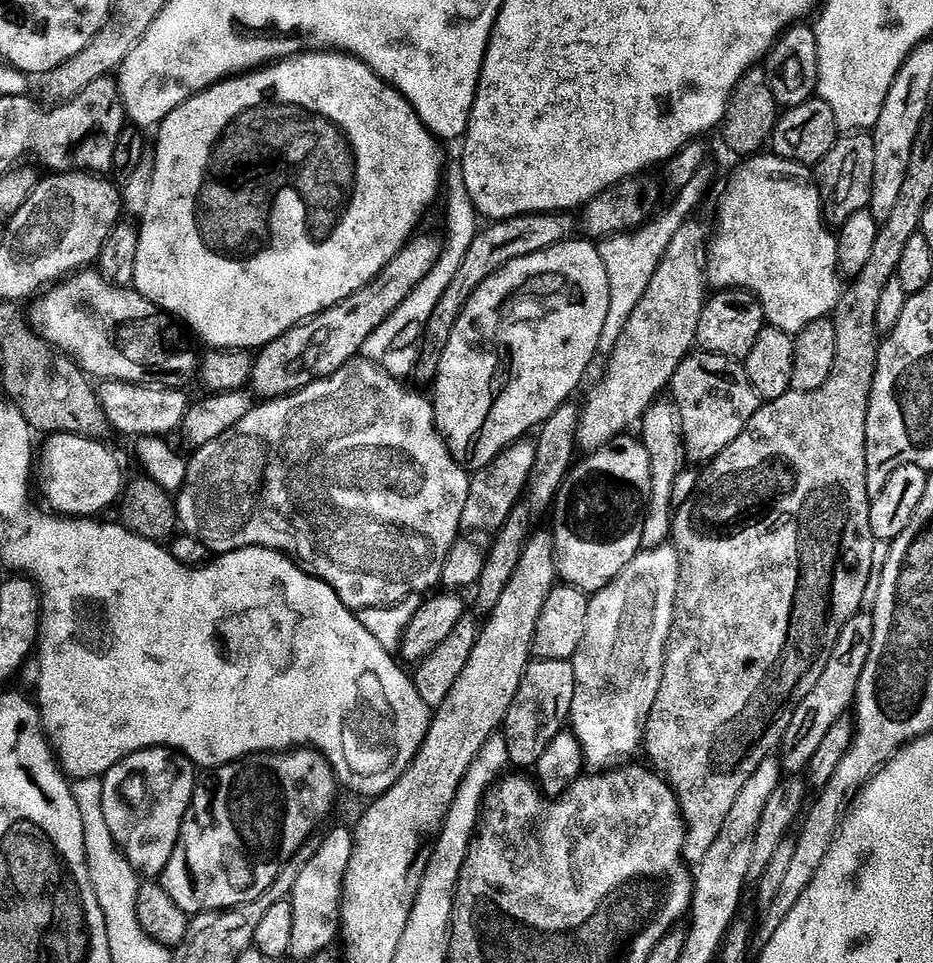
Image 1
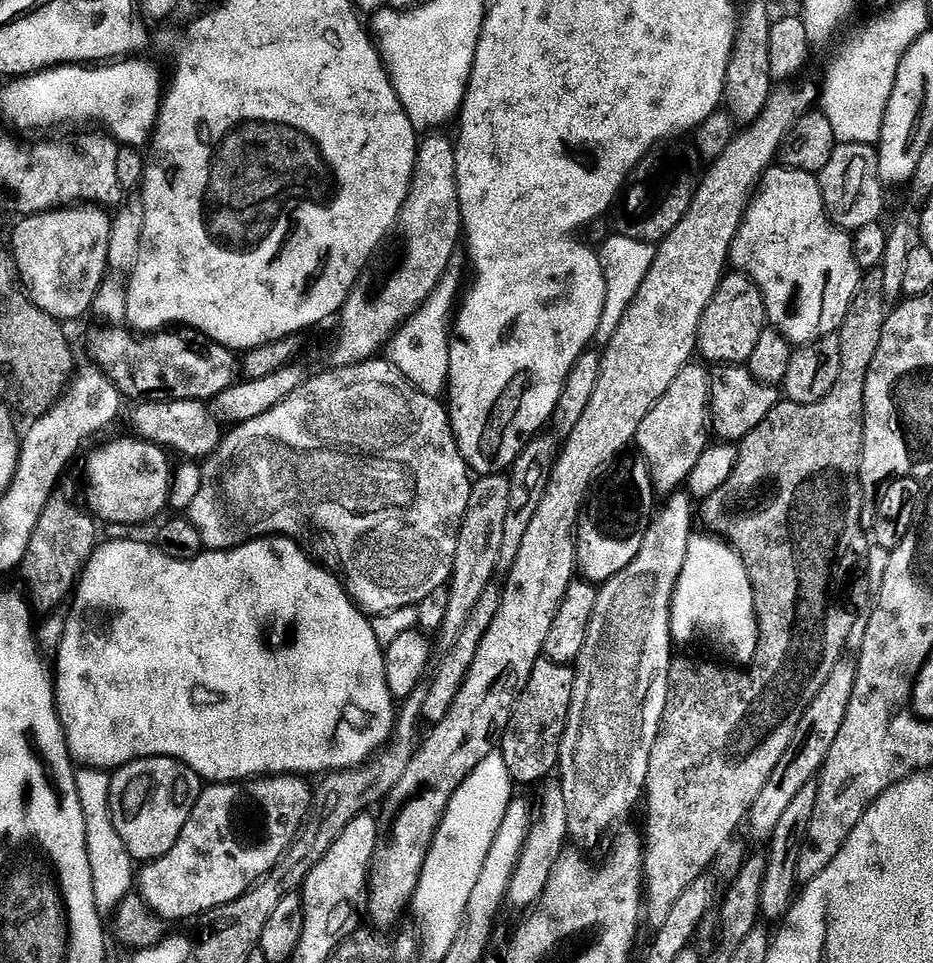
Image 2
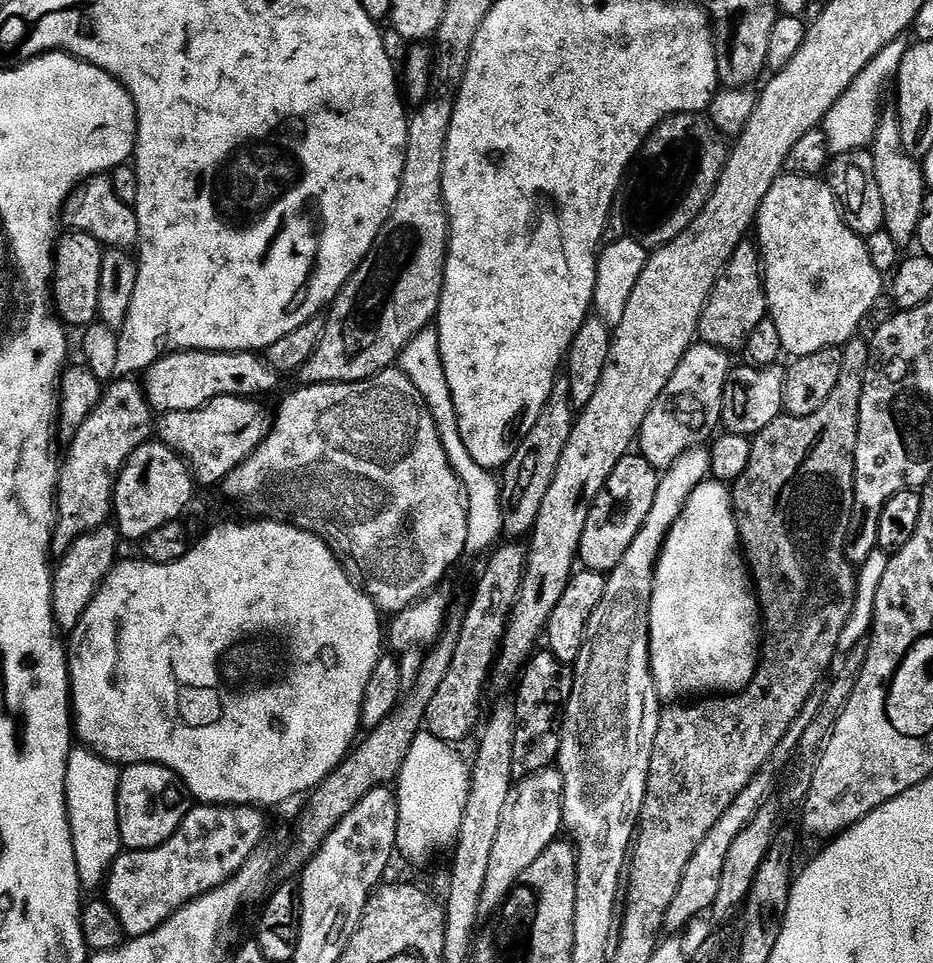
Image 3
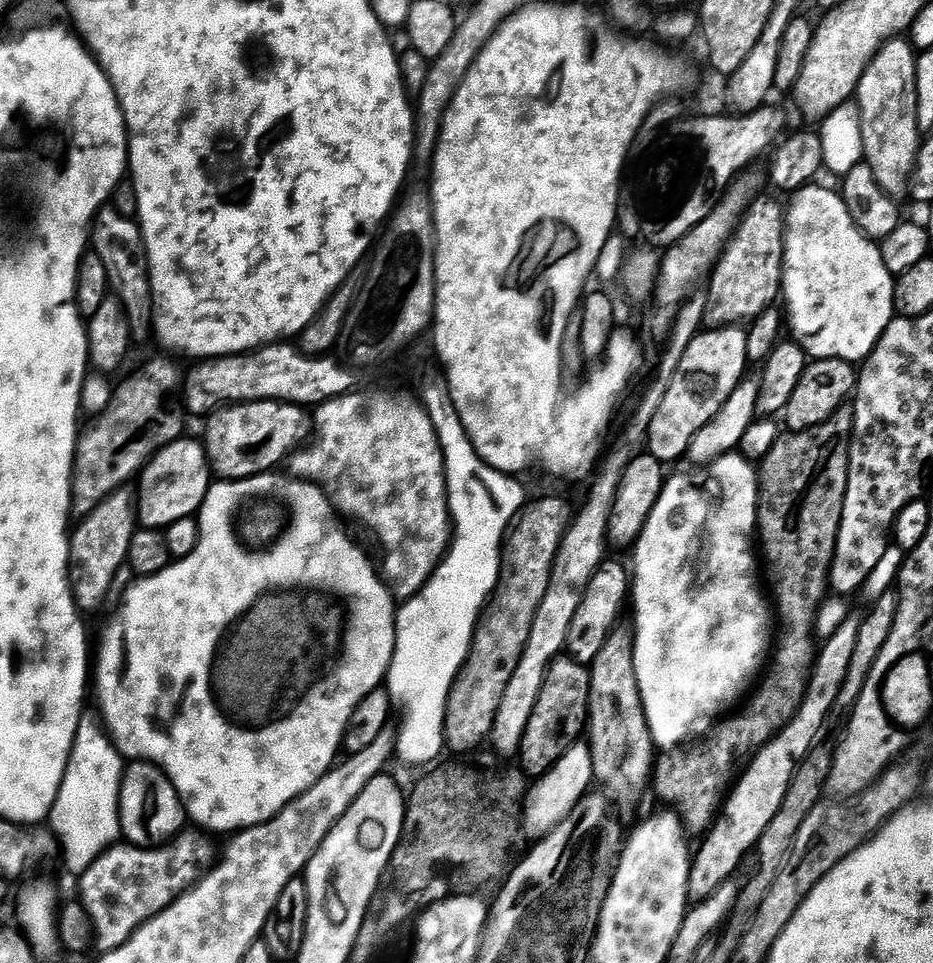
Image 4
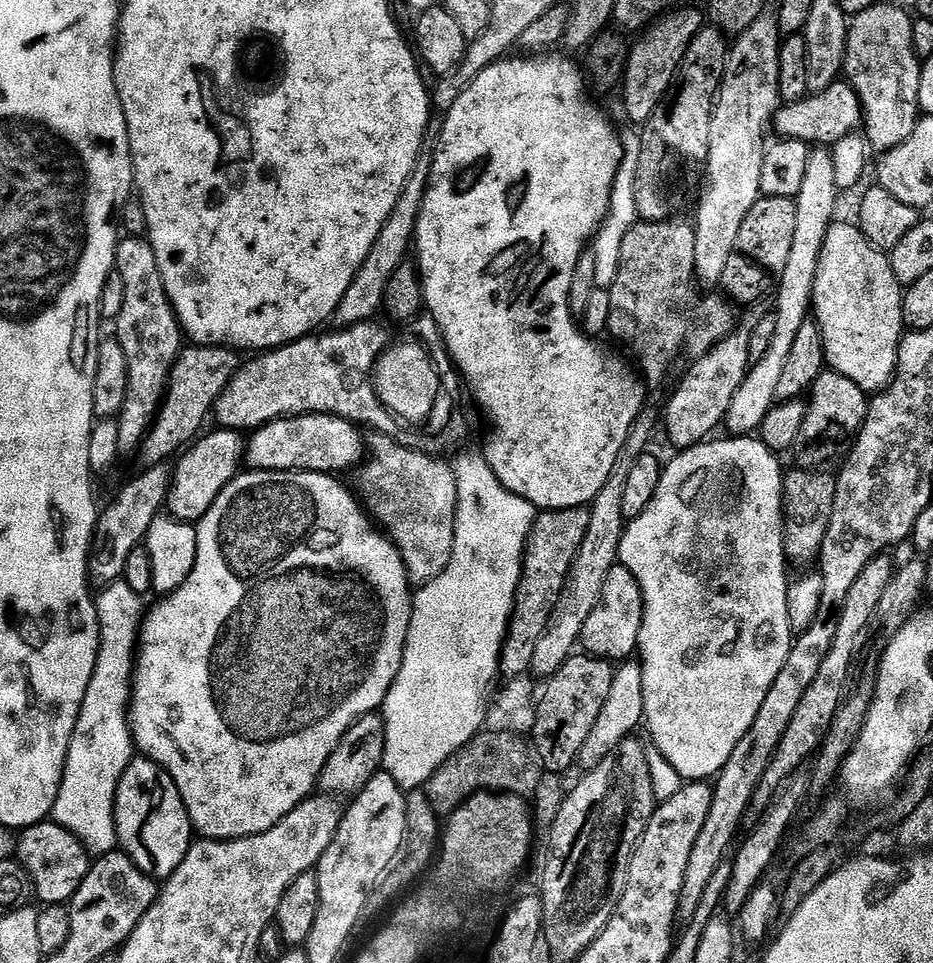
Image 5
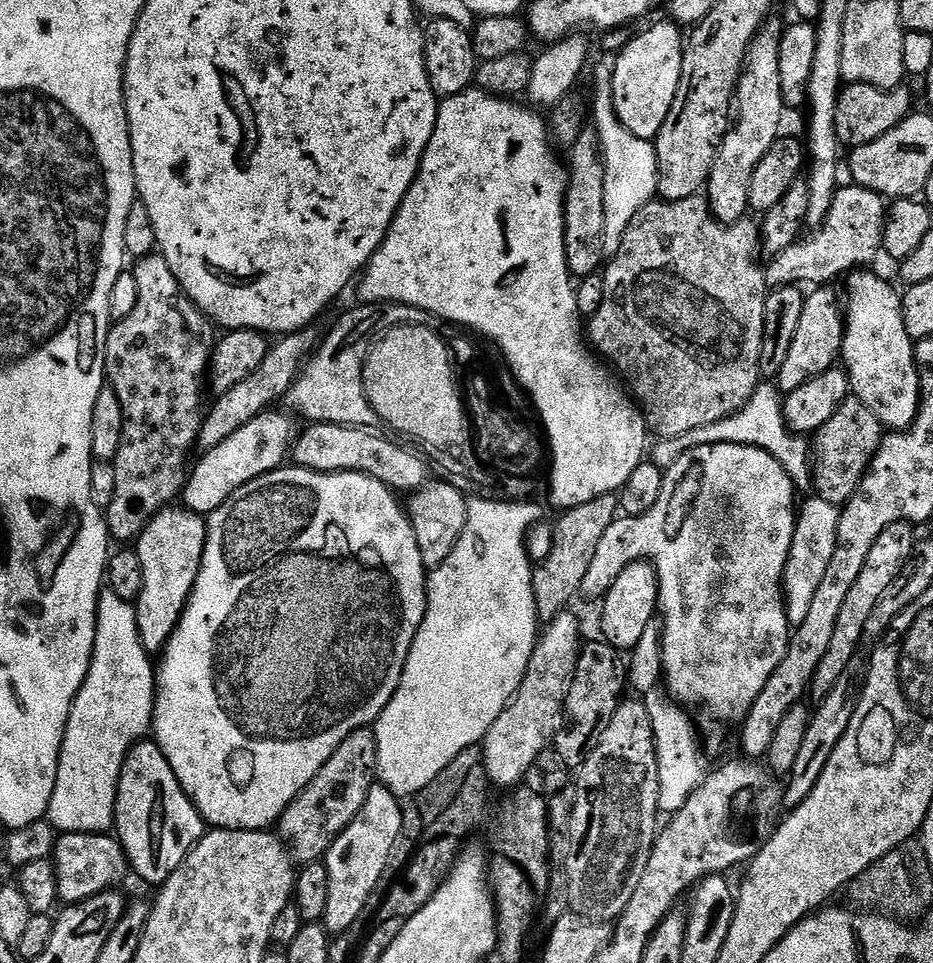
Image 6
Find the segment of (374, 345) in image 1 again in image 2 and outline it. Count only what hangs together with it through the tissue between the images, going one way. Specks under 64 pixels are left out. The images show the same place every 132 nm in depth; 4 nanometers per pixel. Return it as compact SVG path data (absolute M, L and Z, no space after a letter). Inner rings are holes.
M453 258L448 269L442 274L436 289L428 295L425 302L412 316L409 316L395 332L386 345L386 359L401 377L422 394L433 398L445 395L450 370L450 316L453 313L456 295L460 292L460 271L464 264L460 258Z

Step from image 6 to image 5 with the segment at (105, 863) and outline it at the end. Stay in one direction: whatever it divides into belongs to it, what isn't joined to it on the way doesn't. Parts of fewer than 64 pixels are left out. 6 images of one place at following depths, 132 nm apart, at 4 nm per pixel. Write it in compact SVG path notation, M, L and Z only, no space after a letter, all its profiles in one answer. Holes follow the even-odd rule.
M51 818L32 824L15 837L14 856L28 875L31 891L36 891L39 903L44 906L67 905L94 863L93 857L84 849L84 843Z

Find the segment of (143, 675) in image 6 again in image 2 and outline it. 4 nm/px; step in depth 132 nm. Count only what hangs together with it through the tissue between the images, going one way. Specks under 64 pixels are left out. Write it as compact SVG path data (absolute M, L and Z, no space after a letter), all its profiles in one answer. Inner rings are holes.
M81 767L76 772L76 789L78 802L82 802L82 818L86 822L86 850L90 858L94 902L101 913L108 914L125 900L134 888L134 861L126 850L110 814L111 775L103 768Z

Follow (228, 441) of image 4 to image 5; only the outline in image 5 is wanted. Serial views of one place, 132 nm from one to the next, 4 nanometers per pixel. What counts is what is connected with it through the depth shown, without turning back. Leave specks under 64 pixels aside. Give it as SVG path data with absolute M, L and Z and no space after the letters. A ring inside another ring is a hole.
M309 412L307 416L282 416L261 425L247 437L242 457L249 469L257 472L326 472L341 474L347 468L355 469L366 454L366 440L360 437L361 429L340 416L325 416L323 412Z

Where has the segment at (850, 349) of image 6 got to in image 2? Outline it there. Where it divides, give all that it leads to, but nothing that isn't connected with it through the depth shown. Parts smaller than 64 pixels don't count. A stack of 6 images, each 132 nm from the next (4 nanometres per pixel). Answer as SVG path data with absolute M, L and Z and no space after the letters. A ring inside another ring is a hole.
M772 166L763 176L760 177L758 187L754 195L748 201L748 209L744 211L744 217L740 222L740 228L736 231L736 236L732 239L732 250L730 253L730 264L737 273L743 274L752 280L764 296L764 305L768 311L768 324L781 332L789 342L799 346L808 344L811 340L820 340L823 336L830 336L839 333L842 322L846 318L846 310L850 310L850 302L854 298L856 289L860 287L862 279L861 269L858 267L855 256L852 255L852 245L849 233L839 229L828 218L828 212L824 209L824 199L820 189L819 179L813 173L799 172L793 168L783 166Z

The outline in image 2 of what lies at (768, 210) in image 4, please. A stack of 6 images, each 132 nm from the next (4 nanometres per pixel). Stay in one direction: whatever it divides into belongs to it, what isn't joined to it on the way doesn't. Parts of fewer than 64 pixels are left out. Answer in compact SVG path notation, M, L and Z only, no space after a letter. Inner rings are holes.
M743 274L725 275L716 288L714 298L710 298L710 306L706 306L702 314L700 333L696 336L699 355L704 355L703 359L712 366L747 365L767 324L768 311L760 287Z

